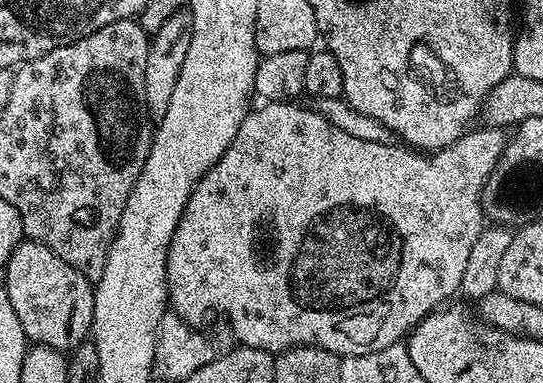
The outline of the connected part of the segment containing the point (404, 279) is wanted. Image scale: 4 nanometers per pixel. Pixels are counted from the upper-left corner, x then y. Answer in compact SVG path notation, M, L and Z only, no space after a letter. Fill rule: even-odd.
M269 102L269 103L266 103L266 104L259 104L259 107L257 107L257 108L256 108L256 110L255 110L255 107L254 107L254 109L252 109L252 110L251 110L251 111L250 111L250 112L248 112L248 114L247 114L247 115L246 115L246 116L245 116L245 120L244 120L244 121L243 121L243 123L242 123L242 124L241 124L241 128L237 128L237 136L236 136L236 137L235 137L235 139L234 139L234 140L233 140L233 144L232 144L232 145L231 145L231 147L229 147L229 149L228 149L228 150L227 150L227 151L225 151L225 153L224 153L224 154L223 154L223 155L222 155L222 156L221 156L221 160L220 160L220 161L219 161L219 162L218 162L218 163L217 163L217 164L213 164L213 168L209 168L209 172L208 172L208 173L207 173L207 175L205 175L205 176L204 176L204 178L203 178L203 179L201 179L201 180L200 180L200 182L198 182L198 183L197 183L197 184L196 184L196 186L195 186L195 190L194 190L194 192L193 192L193 193L192 193L192 194L191 194L191 195L190 195L190 196L189 196L189 200L188 200L188 201L187 201L187 203L186 203L186 204L185 204L185 212L184 212L184 213L183 213L183 215L182 215L182 216L181 216L181 220L180 220L180 221L179 221L179 223L178 223L178 224L177 224L177 228L176 228L176 229L175 229L175 231L174 231L174 232L173 232L173 240L172 240L172 241L171 241L171 247L170 247L170 248L169 248L169 249L168 249L168 250L167 250L167 284L168 284L168 287L169 287L169 306L170 306L170 309L171 309L171 310L172 310L172 311L173 311L173 312L174 312L174 314L176 314L176 315L177 315L177 316L181 316L181 320L185 320L185 321L186 321L186 322L187 322L187 323L189 323L189 325L191 325L191 326L194 326L194 327L196 327L196 328L203 328L203 327L206 327L206 325L205 325L205 324L206 324L206 322L211 322L211 321L213 321L213 320L214 320L214 318L215 318L215 317L217 317L217 316L218 316L218 314L224 314L224 316L225 316L225 317L227 317L227 318L228 318L228 320L229 320L229 321L231 321L231 330L232 330L232 332L233 332L233 333L235 333L235 334L236 334L236 336L237 336L237 337L239 337L239 339L237 339L237 342L238 342L238 345L240 345L240 346L252 346L252 347L253 347L253 348L261 348L261 349L262 349L262 350L270 350L270 351L272 351L272 352L278 352L278 351L280 351L280 350L288 350L288 349L289 349L289 348L293 348L293 347L294 347L294 346L320 346L320 347L321 347L321 348L325 348L325 349L326 349L326 350L328 350L328 351L329 351L329 352L333 352L333 353L334 353L334 354L338 354L338 355L340 355L340 356L346 356L346 355L348 355L348 354L352 354L352 355L353 355L353 356L361 356L361 355L362 355L362 354L368 354L368 353L369 353L369 352L377 352L377 351L378 351L378 350L384 350L384 349L385 349L385 348L389 348L389 347L390 347L390 346L391 346L391 345L393 345L393 344L394 344L394 342L403 342L403 341L404 341L404 339L406 339L406 337L407 337L407 335L408 335L408 334L410 334L410 332L411 332L411 330L412 330L412 328L414 328L414 327L415 327L415 325L416 325L416 324L418 324L418 323L419 323L419 321L421 321L421 320L422 320L422 319L423 319L423 317L425 317L425 315L427 315L427 314L429 314L429 313L431 313L431 311L432 311L432 310L434 310L434 309L436 309L436 308L439 308L439 307L442 307L442 306L443 306L443 305L444 305L444 303L446 303L446 302L447 302L447 301L448 301L448 299L450 299L450 298L447 298L447 297L449 297L449 296L450 296L450 294L451 294L451 293L452 293L452 294L453 294L453 295L454 295L454 294L455 294L455 293L456 293L456 291L458 291L458 288L459 288L459 285L460 285L460 284L461 284L461 276L462 276L462 275L463 275L463 273L464 273L464 272L465 272L465 263L467 263L467 261L468 261L468 260L469 260L469 252L470 252L470 250L472 250L472 248L473 248L473 243L475 243L475 241L476 241L476 240L477 240L477 236L481 236L481 232L482 232L482 231L483 231L483 228L484 228L484 225L485 225L485 219L484 219L484 216L483 216L483 205L482 205L482 204L481 204L481 192L482 192L482 191L483 191L483 189L484 189L484 188L485 188L485 184L486 184L486 183L487 183L487 181L488 181L488 180L489 180L489 176L490 176L490 175L491 175L491 173L492 173L492 172L493 172L493 168L494 168L494 167L495 167L495 165L496 165L496 164L497 164L497 160L498 160L498 159L499 159L499 157L500 157L500 156L501 156L501 152L502 152L502 151L503 151L503 149L504 149L504 148L505 148L505 147L506 147L506 146L507 146L507 140L508 140L508 135L507 135L507 134L506 134L506 133L504 133L504 131L503 131L503 130L502 130L502 129L499 129L499 128L482 128L482 129L483 129L483 130L475 130L475 129L476 129L476 128L471 128L471 129L468 129L468 131L467 131L467 133L466 133L466 134L463 134L463 135L461 135L461 136L460 136L460 138L458 138L458 139L457 139L457 141L455 141L455 143L454 143L454 144L452 144L452 146L447 146L447 147L445 147L445 149L443 149L443 150L437 150L437 151L434 151L434 153L432 153L432 154L431 154L431 155L430 155L430 157L427 157L427 156L426 156L426 155L425 155L425 154L424 154L424 153L421 153L421 152L416 152L416 151L415 151L415 150L414 150L414 149L411 149L411 148L408 148L408 147L407 147L407 146L406 146L406 145L403 145L403 144L392 144L392 145L390 145L390 146L386 146L386 145L385 145L385 144L373 144L373 143L372 143L372 142L370 142L370 141L369 141L369 140L357 140L357 136L349 136L349 134L348 134L348 133L346 133L346 132L345 132L345 131L342 131L342 130L341 130L341 128L337 128L337 127L334 127L334 126L333 126L333 124L331 124L331 123L330 123L330 122L329 122L329 120L328 120L328 119L327 119L327 118L323 118L323 117L322 117L322 116L321 116L321 115L319 115L319 114L318 114L318 113L317 113L317 112L316 112L316 111L315 111L315 109L312 109L312 108L308 108L308 107L307 107L307 106L306 106L306 108L305 108L305 107L303 107L303 106L295 106L295 105L299 105L299 104L292 104L292 103L291 103L291 102Z

